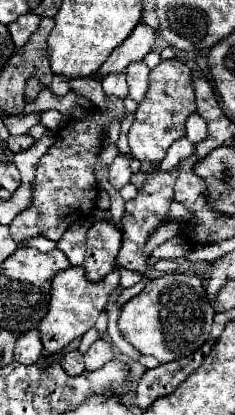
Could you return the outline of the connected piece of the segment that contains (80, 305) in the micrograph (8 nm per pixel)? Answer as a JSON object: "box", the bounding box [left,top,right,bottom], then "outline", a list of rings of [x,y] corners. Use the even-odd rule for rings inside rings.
{"box":[38,266,120,356],"outline":[[[72,266],[72,268],[64,270],[62,274],[56,274],[52,280],[52,298],[50,298],[48,314],[38,326],[44,354],[50,356],[50,354],[58,352],[60,348],[64,348],[66,344],[70,344],[72,340],[82,338],[84,332],[88,332],[94,326],[100,312],[106,308],[106,302],[108,302],[112,290],[118,286],[118,282],[120,282],[118,270],[112,270],[100,282],[88,282],[82,266]]]}

